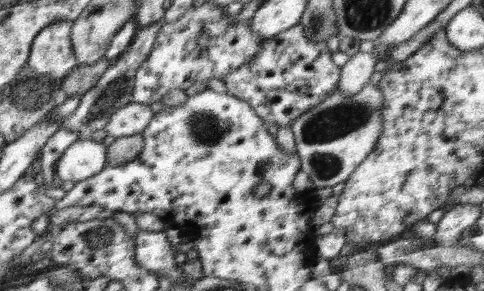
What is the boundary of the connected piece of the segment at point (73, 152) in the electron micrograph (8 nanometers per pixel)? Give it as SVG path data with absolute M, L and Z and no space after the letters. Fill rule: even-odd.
M91 138L78 139L57 160L55 176L77 183L98 174L106 167L106 148Z

